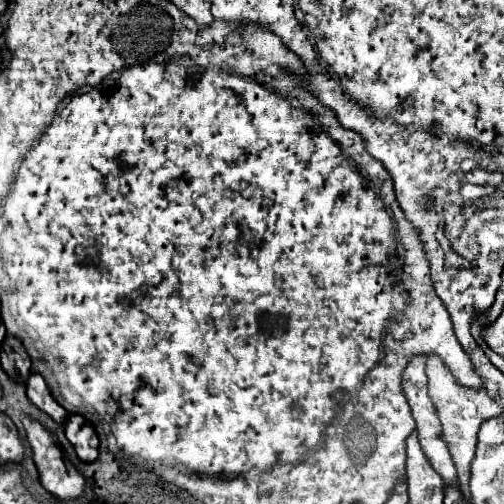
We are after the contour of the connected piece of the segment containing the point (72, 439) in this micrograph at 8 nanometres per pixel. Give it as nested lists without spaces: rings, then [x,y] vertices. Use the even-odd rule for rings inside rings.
[[[69,415],[65,421],[65,435],[69,443],[75,447],[81,461],[93,463],[97,459],[99,439],[89,421],[85,421],[81,415]]]

